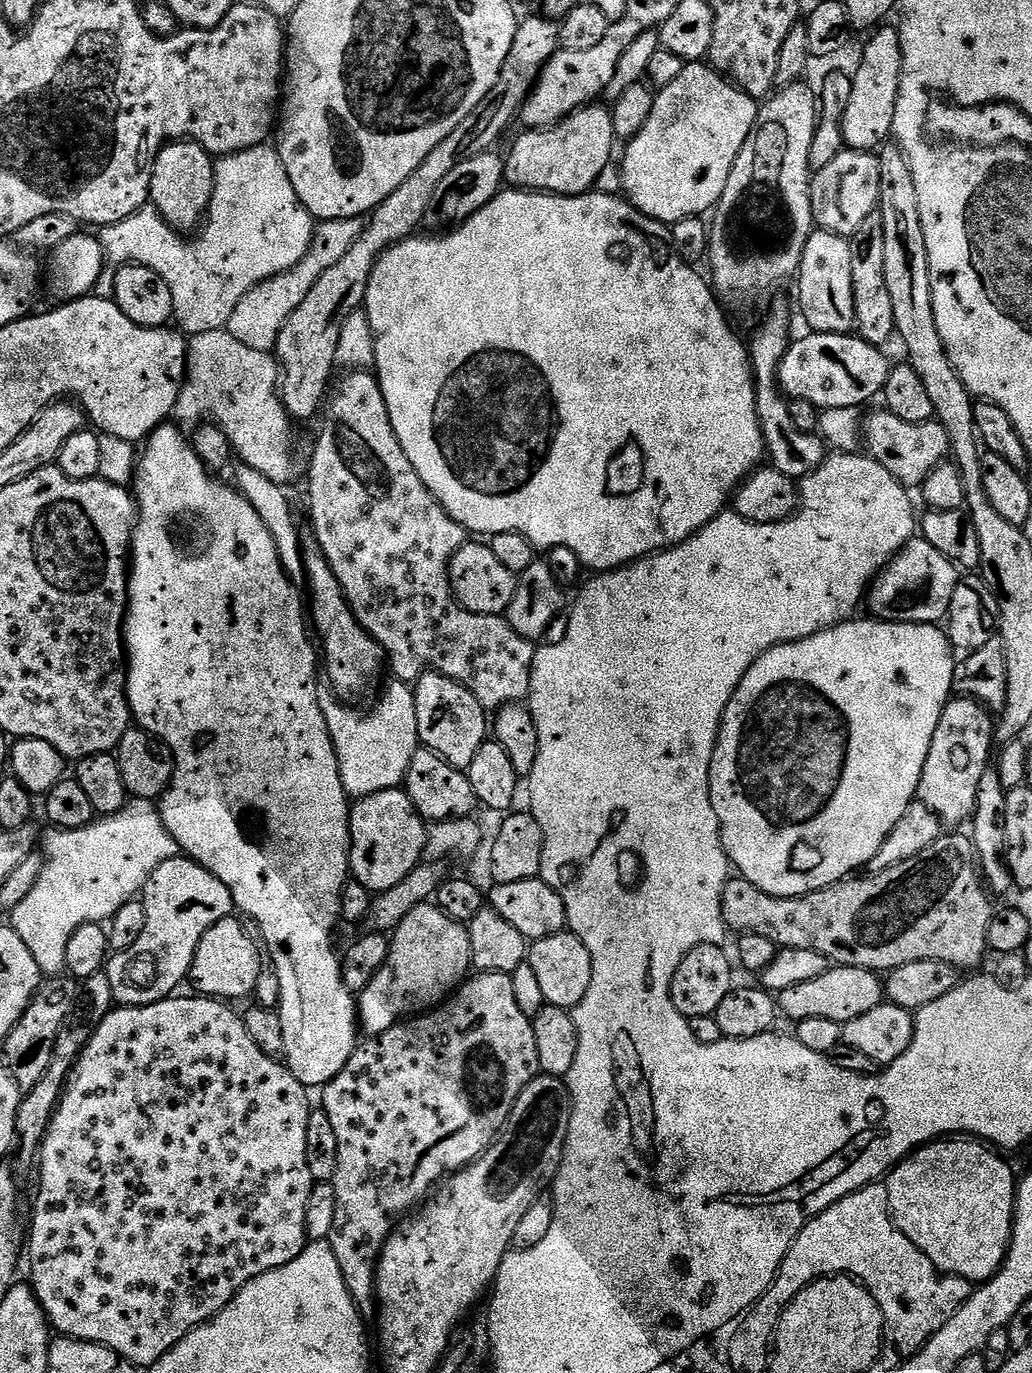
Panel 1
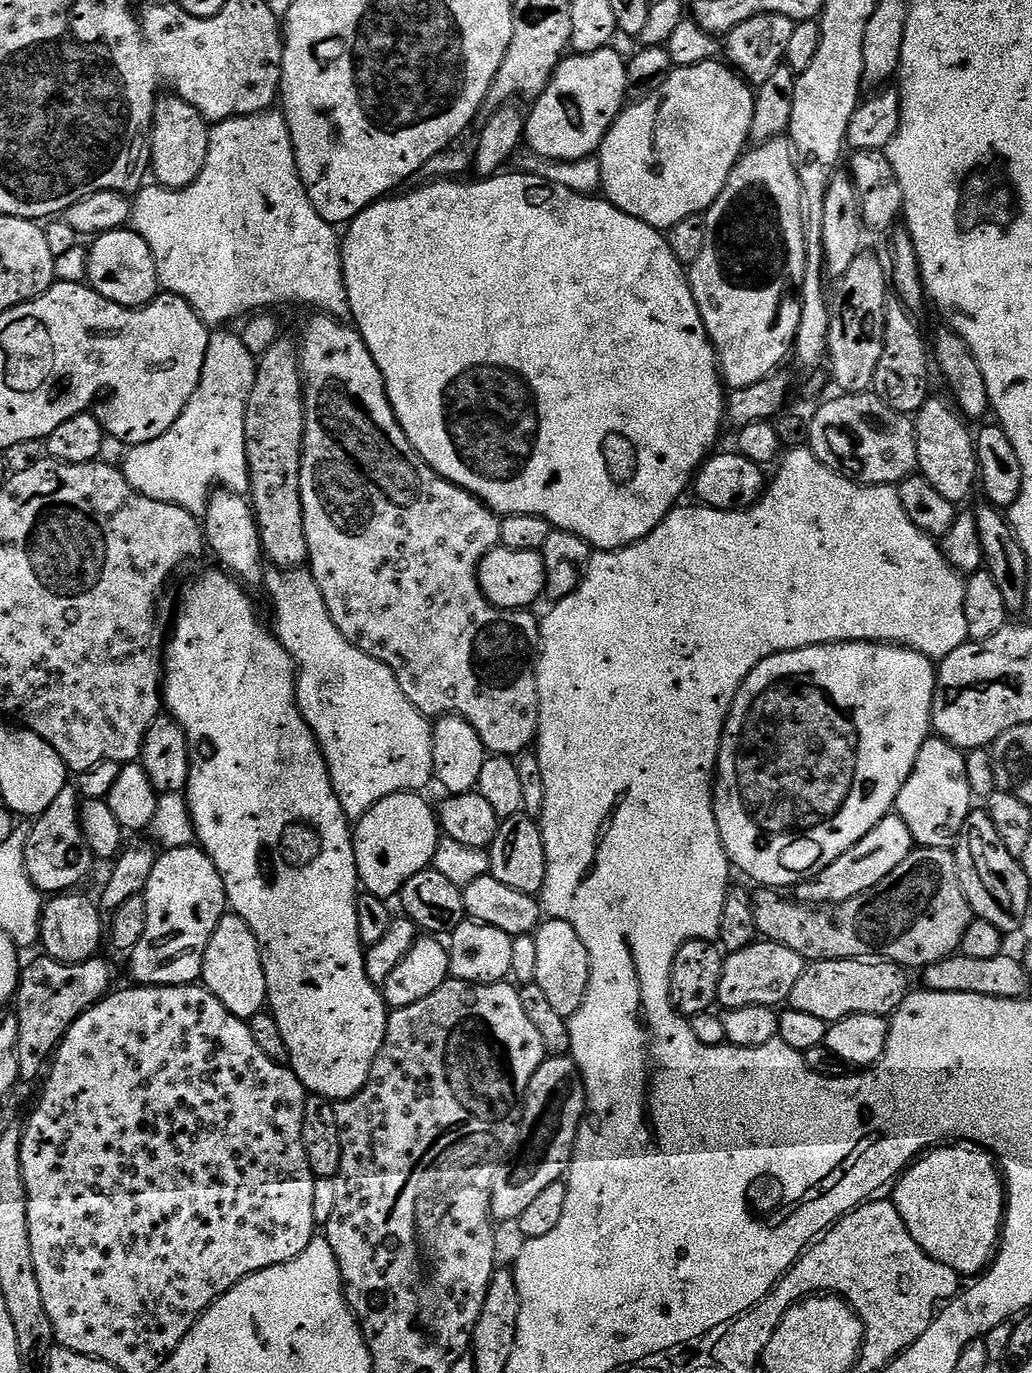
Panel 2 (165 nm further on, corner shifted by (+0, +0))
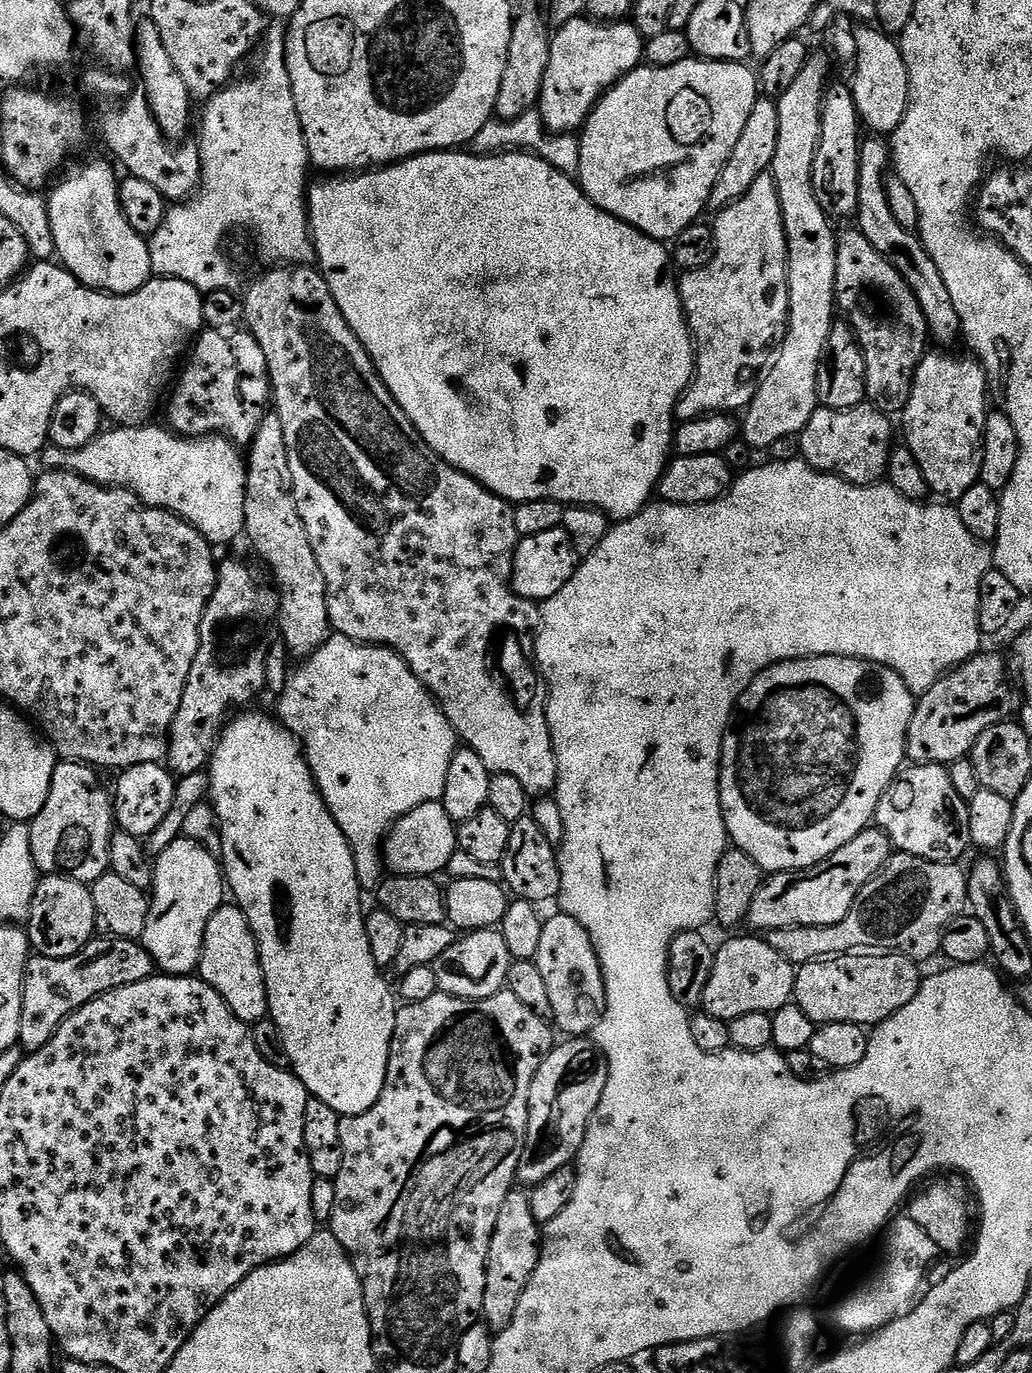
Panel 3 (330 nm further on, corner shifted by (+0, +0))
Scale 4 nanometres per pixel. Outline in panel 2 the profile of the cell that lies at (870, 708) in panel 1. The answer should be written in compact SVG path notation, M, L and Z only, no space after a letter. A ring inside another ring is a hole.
M875 642L815 644L809 648L799 648L793 652L776 652L770 658L763 660L749 674L746 682L742 682L742 686L734 698L728 720L724 723L724 737L720 739L720 757L716 763L712 809L714 810L714 818L718 822L718 834L722 838L722 846L726 850L731 867L735 871L737 868L738 871L745 872L756 883L756 886L763 886L773 890L785 890L784 888L792 890L795 889L796 885L801 884L803 880L814 878L814 874L826 870L826 866L830 866L830 862L834 862L834 858L842 858L842 854L846 854L846 850L850 850L850 846L862 842L862 838L866 838L866 834L870 834L870 830L874 830L874 826L878 826L878 822L882 822L882 818L889 815L895 809L898 794L902 790L906 778L910 778L910 774L914 770L914 762L918 758L918 750L922 750L924 741L929 739L930 729L932 727L932 699L936 693L936 669L937 665L933 661L929 660L927 656L922 655L922 653L916 652L913 648L901 648L891 644L878 644Z

